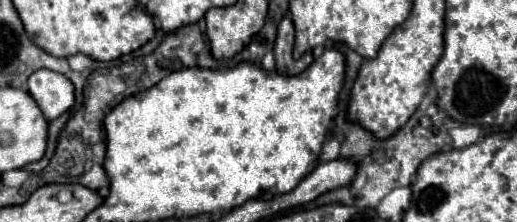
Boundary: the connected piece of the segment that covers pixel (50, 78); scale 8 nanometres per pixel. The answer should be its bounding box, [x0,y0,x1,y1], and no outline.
[26,69,74,121]

